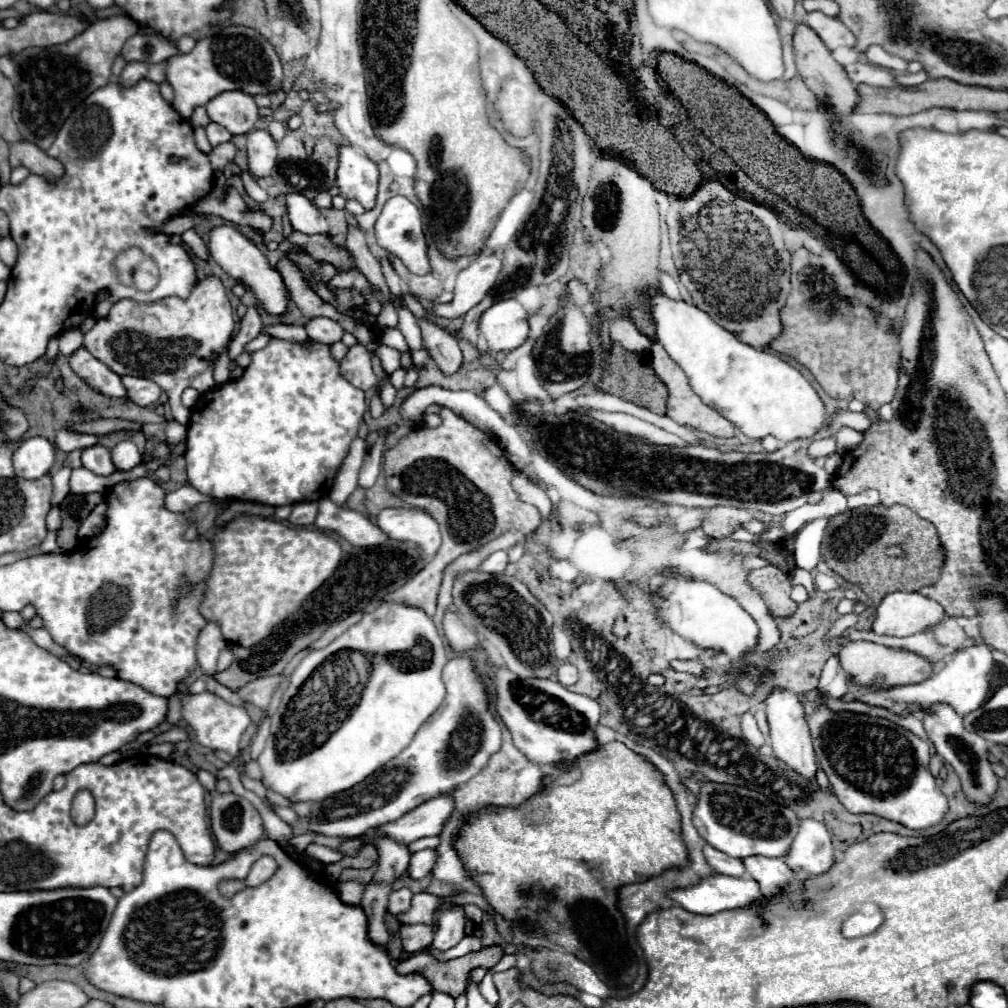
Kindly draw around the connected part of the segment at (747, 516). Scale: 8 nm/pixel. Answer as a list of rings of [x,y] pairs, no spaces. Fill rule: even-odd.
[[[716,506],[708,512],[708,518],[704,520],[704,532],[712,538],[726,538],[746,520],[752,520],[752,514],[746,510]]]

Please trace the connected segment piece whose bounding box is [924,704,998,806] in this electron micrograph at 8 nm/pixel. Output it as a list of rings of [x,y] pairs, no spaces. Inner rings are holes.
[[[940,704],[932,712],[924,714],[924,728],[926,728],[926,734],[932,740],[936,752],[958,774],[962,790],[966,794],[966,800],[972,802],[972,804],[978,804],[978,806],[990,804],[998,794],[998,776],[994,774],[992,764],[988,760],[988,752],[990,752],[988,742],[982,736],[978,736],[974,732],[968,732],[962,724],[962,718],[952,708],[948,708],[944,704]]]

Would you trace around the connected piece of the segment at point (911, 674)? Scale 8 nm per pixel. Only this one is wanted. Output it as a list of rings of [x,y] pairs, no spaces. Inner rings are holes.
[[[864,640],[848,642],[846,646],[840,648],[838,656],[844,666],[844,672],[850,674],[856,680],[856,684],[868,684],[868,688],[890,688],[890,686],[916,684],[920,680],[926,680],[934,670],[934,664],[916,652],[902,650],[902,648],[890,648],[890,646],[882,646],[874,642],[864,642]]]

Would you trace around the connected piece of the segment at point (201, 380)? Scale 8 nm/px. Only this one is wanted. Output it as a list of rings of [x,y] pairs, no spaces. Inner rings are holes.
[[[206,276],[194,282],[186,300],[172,296],[156,302],[136,302],[130,298],[114,302],[110,314],[98,318],[94,328],[84,334],[84,348],[120,376],[130,374],[154,380],[170,396],[174,420],[187,425],[191,410],[183,406],[180,396],[190,386],[200,394],[214,386],[212,364],[216,354],[228,346],[232,332],[234,316],[230,314],[226,288],[220,278]]]

